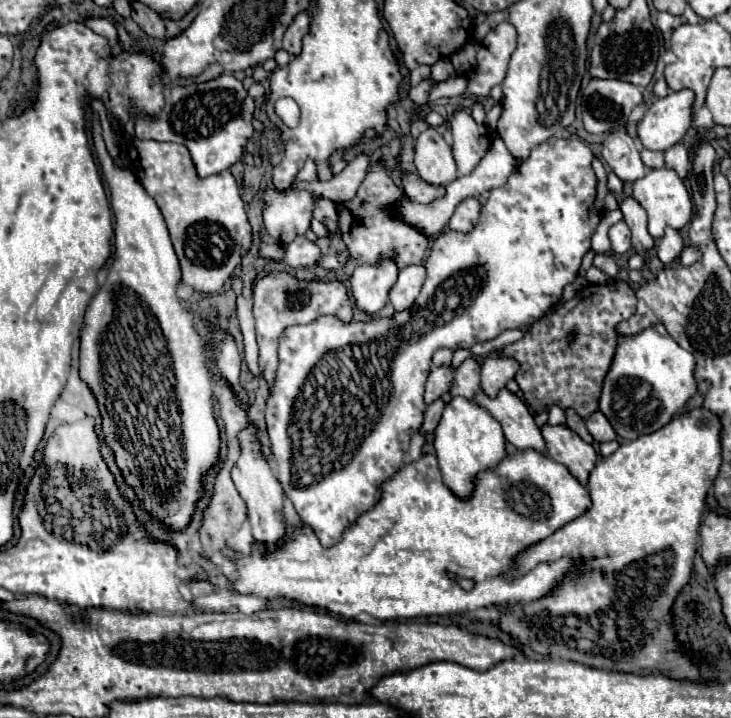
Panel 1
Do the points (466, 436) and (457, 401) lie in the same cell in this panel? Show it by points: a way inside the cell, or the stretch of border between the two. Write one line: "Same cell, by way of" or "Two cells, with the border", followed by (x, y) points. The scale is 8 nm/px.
Same cell, by way of (463, 432)

